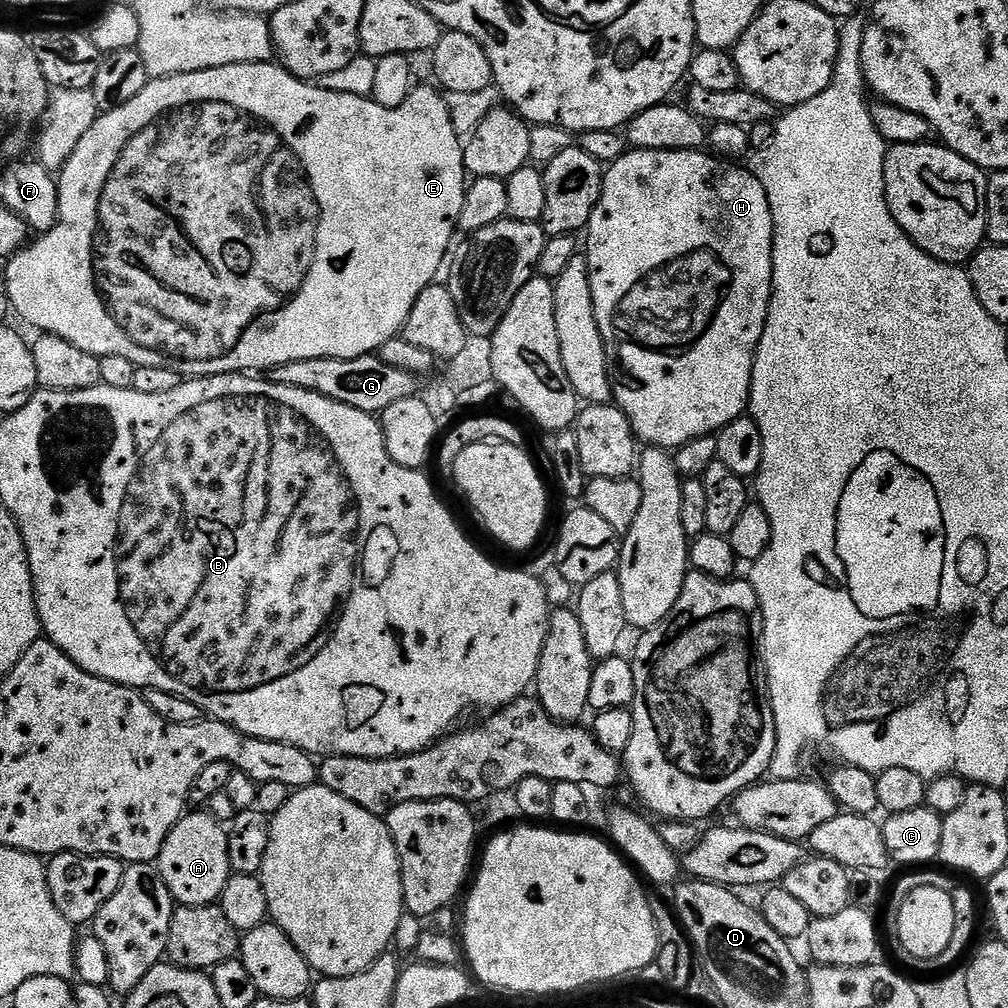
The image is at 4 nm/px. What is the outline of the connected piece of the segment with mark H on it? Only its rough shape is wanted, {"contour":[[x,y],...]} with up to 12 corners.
{"contour":[[628,150],[586,229],[616,407],[675,450],[749,411],[772,207]]}

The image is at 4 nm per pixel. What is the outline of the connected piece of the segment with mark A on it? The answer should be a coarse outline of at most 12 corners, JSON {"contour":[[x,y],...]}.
{"contour":[[181,816],[158,867],[177,905],[219,901],[233,875],[228,828]]}

